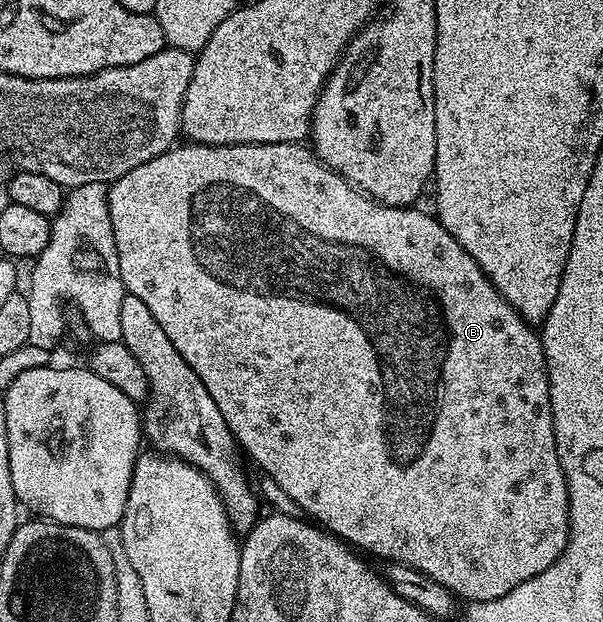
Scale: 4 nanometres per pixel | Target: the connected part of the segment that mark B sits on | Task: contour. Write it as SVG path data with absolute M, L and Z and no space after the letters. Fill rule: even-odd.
M183 142L163 152L157 158L149 158L149 162L141 162L141 166L133 166L129 174L121 174L121 178L112 180L107 190L107 201L109 202L109 218L113 222L113 238L117 246L119 273L126 295L141 298L141 302L149 306L149 311L153 313L153 318L157 318L161 330L165 330L169 342L173 342L177 354L181 354L181 358L185 358L185 362L193 366L193 374L197 374L197 378L205 382L205 390L209 390L209 398L217 402L217 410L221 410L221 418L225 418L229 430L234 434L235 443L246 455L247 452L251 455L252 462L263 471L262 475L266 479L277 482L277 486L281 486L281 490L285 490L285 494L289 494L289 498L297 502L300 511L316 525L338 536L340 540L350 544L360 553L372 552L373 555L380 556L383 562L404 564L433 578L433 582L441 582L441 586L448 588L456 597L464 596L464 601L467 602L501 598L509 594L513 586L521 586L521 582L529 582L529 578L549 570L549 566L553 566L553 562L561 558L569 538L569 490L567 479L561 470L561 462L557 458L557 442L549 402L547 359L543 353L540 333L521 318L518 310L496 290L491 279L481 270L481 266L473 262L473 258L457 242L457 238L453 238L453 234L449 234L449 230L445 230L445 226L441 226L441 222L430 211L422 212L419 206L398 208L388 204L379 204L358 188L353 187L345 177L334 172L328 164L322 164L310 147L302 143L290 144L289 142L276 144ZM253 340L265 340L265 350L275 360L257 360L259 346Z

